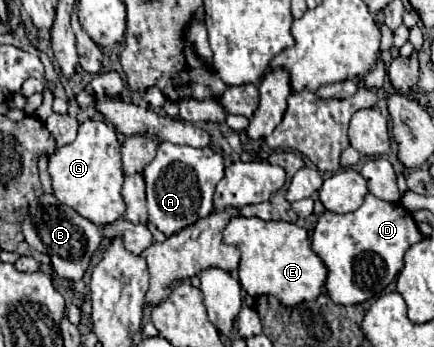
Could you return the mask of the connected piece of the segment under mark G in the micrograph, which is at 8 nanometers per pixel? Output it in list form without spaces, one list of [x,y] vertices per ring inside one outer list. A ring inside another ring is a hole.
[[[86,119],[84,123],[80,123],[78,137],[72,143],[56,149],[48,157],[48,171],[52,177],[54,197],[98,227],[112,223],[124,215],[126,203],[120,193],[124,181],[120,143],[116,139],[114,127],[108,127],[104,121]]]

